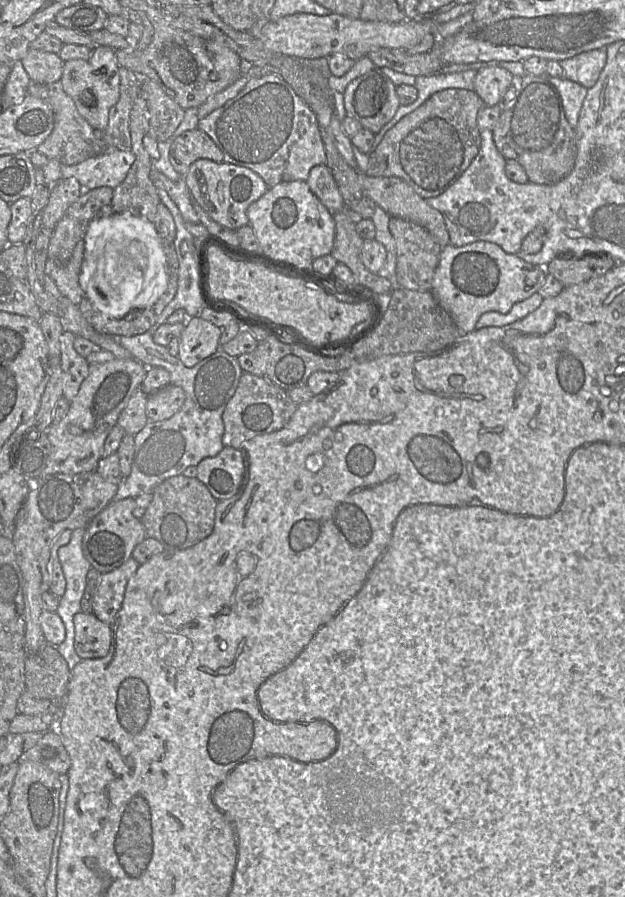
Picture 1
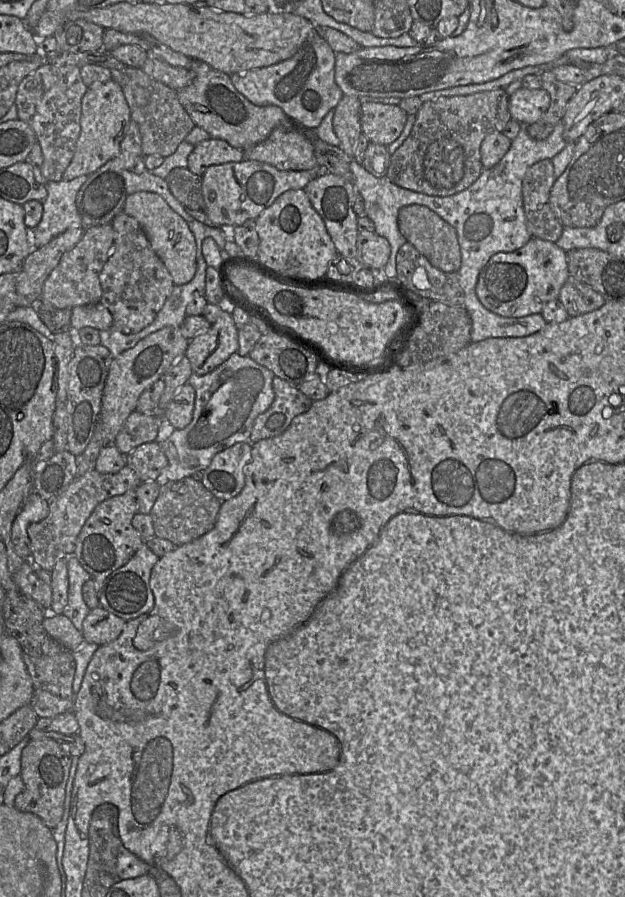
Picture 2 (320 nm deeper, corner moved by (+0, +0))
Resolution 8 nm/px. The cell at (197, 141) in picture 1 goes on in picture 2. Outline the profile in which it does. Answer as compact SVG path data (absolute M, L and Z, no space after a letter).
M209 138L196 144L188 156L187 169L202 176L212 165L245 160L243 150L232 147L221 139Z

